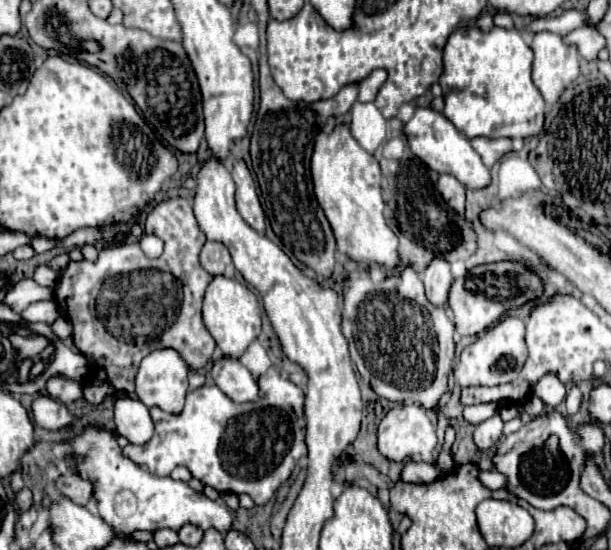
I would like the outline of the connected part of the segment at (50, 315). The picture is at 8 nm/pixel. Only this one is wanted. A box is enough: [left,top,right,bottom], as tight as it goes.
[22,300,62,324]

